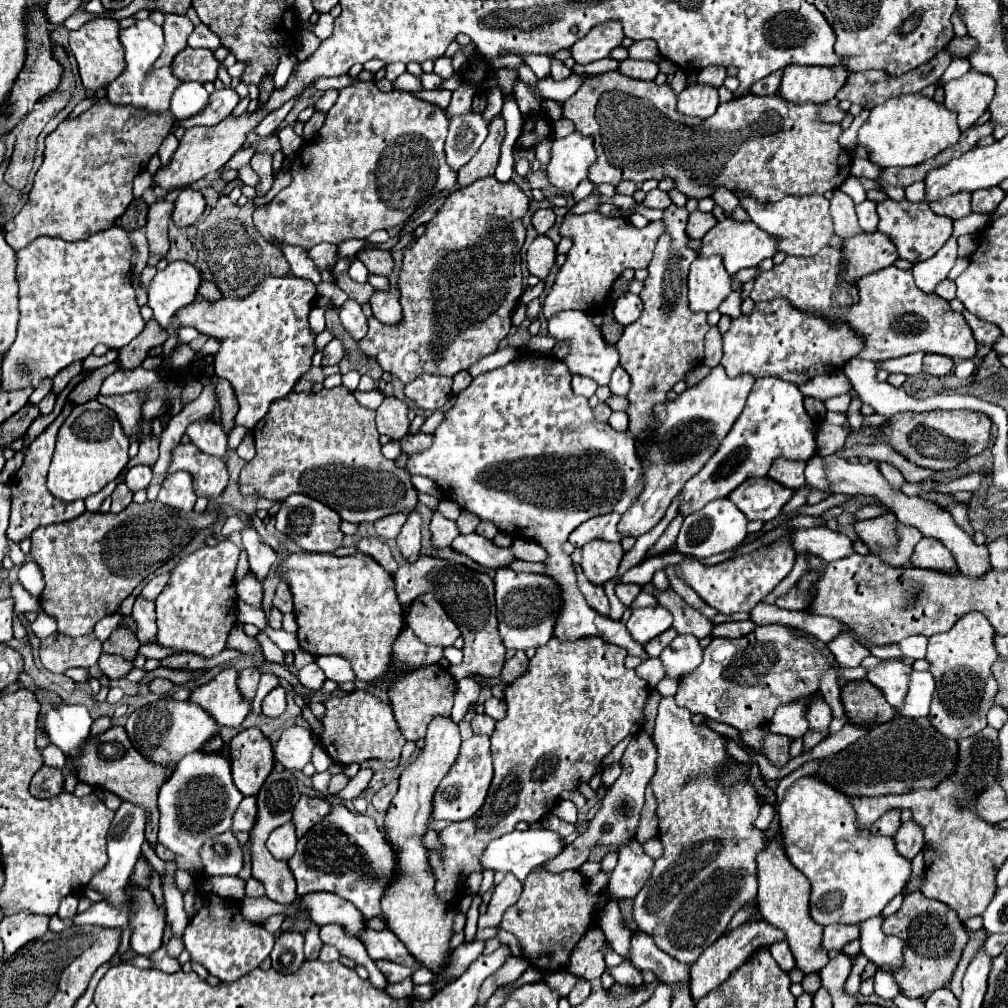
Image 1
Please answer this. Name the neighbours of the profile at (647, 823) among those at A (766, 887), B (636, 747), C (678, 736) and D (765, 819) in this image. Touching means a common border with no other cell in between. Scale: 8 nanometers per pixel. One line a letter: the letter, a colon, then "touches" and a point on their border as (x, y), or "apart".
A: apart
B: touches (640, 812)
C: touches (656, 808)
D: apart

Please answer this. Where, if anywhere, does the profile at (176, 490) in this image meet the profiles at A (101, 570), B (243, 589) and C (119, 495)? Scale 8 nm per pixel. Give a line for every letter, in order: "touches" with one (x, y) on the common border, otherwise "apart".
A: touches (173, 507)
B: apart
C: apart

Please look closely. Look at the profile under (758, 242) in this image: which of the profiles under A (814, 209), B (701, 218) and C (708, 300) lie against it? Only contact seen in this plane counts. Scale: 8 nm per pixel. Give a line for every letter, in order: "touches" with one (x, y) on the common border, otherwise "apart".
A: touches (766, 233)
B: touches (708, 230)
C: touches (722, 262)

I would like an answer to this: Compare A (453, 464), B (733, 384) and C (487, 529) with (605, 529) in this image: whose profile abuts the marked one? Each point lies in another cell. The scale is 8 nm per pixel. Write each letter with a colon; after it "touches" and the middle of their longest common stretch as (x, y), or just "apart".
A: touches (589, 519)
B: touches (618, 528)
C: apart

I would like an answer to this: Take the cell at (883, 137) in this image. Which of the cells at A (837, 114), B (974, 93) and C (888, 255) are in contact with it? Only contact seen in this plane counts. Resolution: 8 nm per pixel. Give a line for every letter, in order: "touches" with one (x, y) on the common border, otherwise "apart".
A: apart
B: touches (957, 116)
C: apart

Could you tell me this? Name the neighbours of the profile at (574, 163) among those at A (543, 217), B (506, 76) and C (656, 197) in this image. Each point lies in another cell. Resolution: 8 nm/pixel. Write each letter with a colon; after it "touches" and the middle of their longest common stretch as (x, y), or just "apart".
A: apart
B: apart
C: apart

